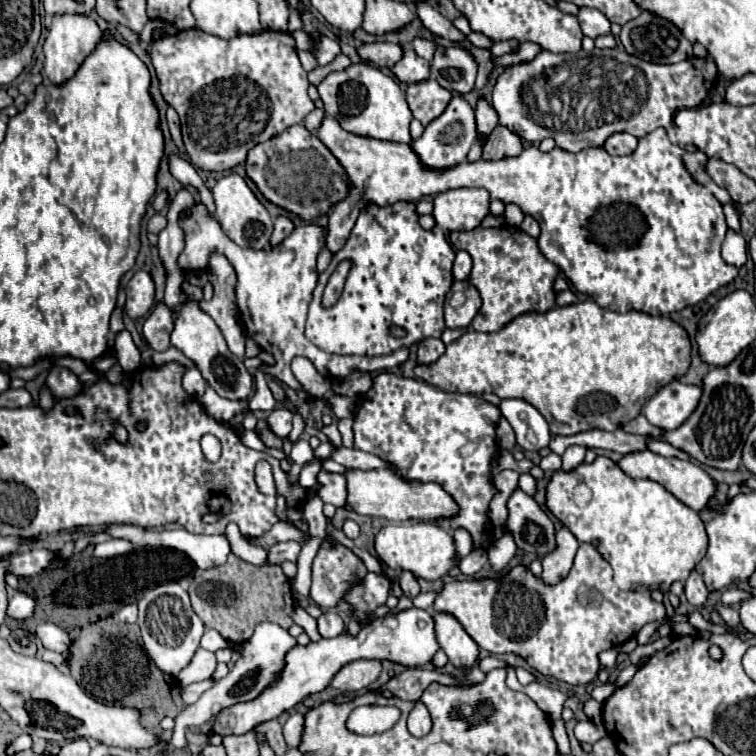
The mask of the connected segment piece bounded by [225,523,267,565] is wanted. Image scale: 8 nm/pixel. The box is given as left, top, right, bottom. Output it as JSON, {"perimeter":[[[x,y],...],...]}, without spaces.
{"perimeter":[[[229,523],[227,525],[225,534],[229,543],[231,543],[231,551],[247,561],[247,563],[253,563],[253,565],[265,565],[265,559],[267,559],[267,551],[263,547],[255,547],[255,545],[249,545],[245,539],[243,539],[238,526],[235,523]]]}

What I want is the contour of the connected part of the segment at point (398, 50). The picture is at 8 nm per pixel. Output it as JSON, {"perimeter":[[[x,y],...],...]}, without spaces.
{"perimeter":[[[381,41],[381,43],[367,43],[359,49],[359,55],[361,59],[369,61],[369,63],[375,63],[377,67],[393,67],[401,57],[403,57],[403,47],[401,45],[395,45],[395,43],[387,43],[387,41]]]}

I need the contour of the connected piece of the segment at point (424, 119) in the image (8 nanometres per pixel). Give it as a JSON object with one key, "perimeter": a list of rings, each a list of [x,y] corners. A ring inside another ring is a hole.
{"perimeter":[[[427,79],[421,83],[411,83],[407,87],[407,103],[415,119],[419,119],[423,125],[431,123],[435,117],[439,117],[445,107],[451,101],[451,91],[443,89],[437,81]]]}

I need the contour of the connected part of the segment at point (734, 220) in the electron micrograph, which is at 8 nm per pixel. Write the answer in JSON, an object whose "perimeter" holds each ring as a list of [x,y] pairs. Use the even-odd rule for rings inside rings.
{"perimeter":[[[727,203],[727,205],[723,205],[723,213],[725,213],[725,219],[727,219],[727,225],[729,225],[731,229],[739,231],[739,215],[737,215],[735,207],[733,207],[731,203]]]}

